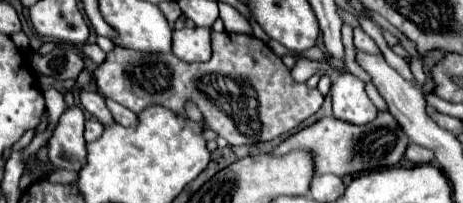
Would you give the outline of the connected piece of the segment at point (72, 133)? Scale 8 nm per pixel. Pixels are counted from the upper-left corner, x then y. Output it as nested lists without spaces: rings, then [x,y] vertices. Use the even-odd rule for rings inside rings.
[[[73,105],[61,117],[49,139],[49,157],[57,169],[79,171],[85,165],[85,115],[83,109]]]

